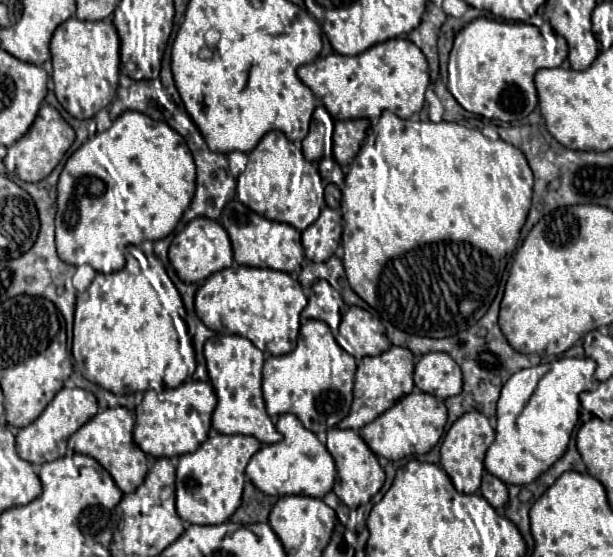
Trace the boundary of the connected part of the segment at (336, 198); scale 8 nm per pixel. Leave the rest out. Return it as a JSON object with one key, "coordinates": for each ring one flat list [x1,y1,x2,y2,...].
{"coordinates":[[326,185,326,205,338,209,340,207,340,189,336,185]]}

